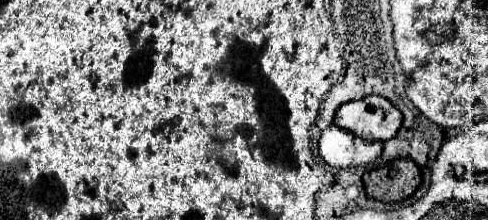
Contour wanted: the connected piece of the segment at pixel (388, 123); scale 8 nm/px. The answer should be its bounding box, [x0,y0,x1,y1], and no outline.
[334,95,402,143]

